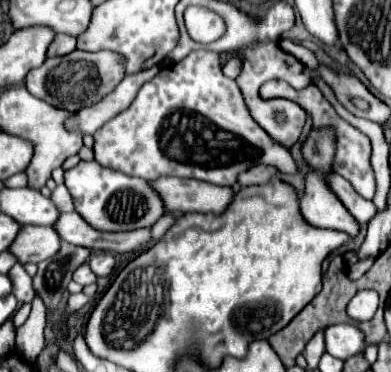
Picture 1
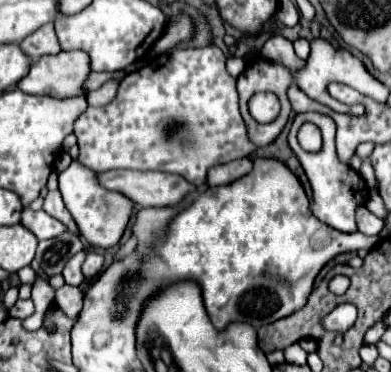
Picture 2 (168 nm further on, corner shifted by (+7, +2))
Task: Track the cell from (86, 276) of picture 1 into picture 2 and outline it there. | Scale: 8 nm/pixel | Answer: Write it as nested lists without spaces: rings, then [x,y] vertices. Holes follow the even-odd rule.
[[[81,250],[81,252],[77,252],[77,256],[73,256],[73,258],[69,260],[69,264],[65,264],[65,268],[63,268],[63,278],[65,278],[67,284],[81,286],[81,282],[85,280],[83,274],[81,274],[81,264],[83,264],[83,260],[85,260],[85,252]]]

